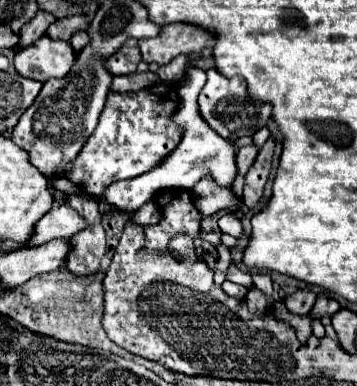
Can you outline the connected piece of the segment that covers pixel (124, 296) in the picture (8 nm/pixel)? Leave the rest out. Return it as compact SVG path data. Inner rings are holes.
M126 223L120 243L114 249L112 263L108 265L104 277L102 325L106 335L118 347L152 361L152 329L148 329L148 325L140 325L140 293L144 293L148 285L156 285L156 281L172 281L172 285L184 285L184 289L192 289L192 293L216 293L218 287L214 285L212 269L198 257L194 241L188 235L172 237L164 256L138 255L142 247L144 247L142 227ZM172 252L176 252L179 258L173 257L170 254Z

